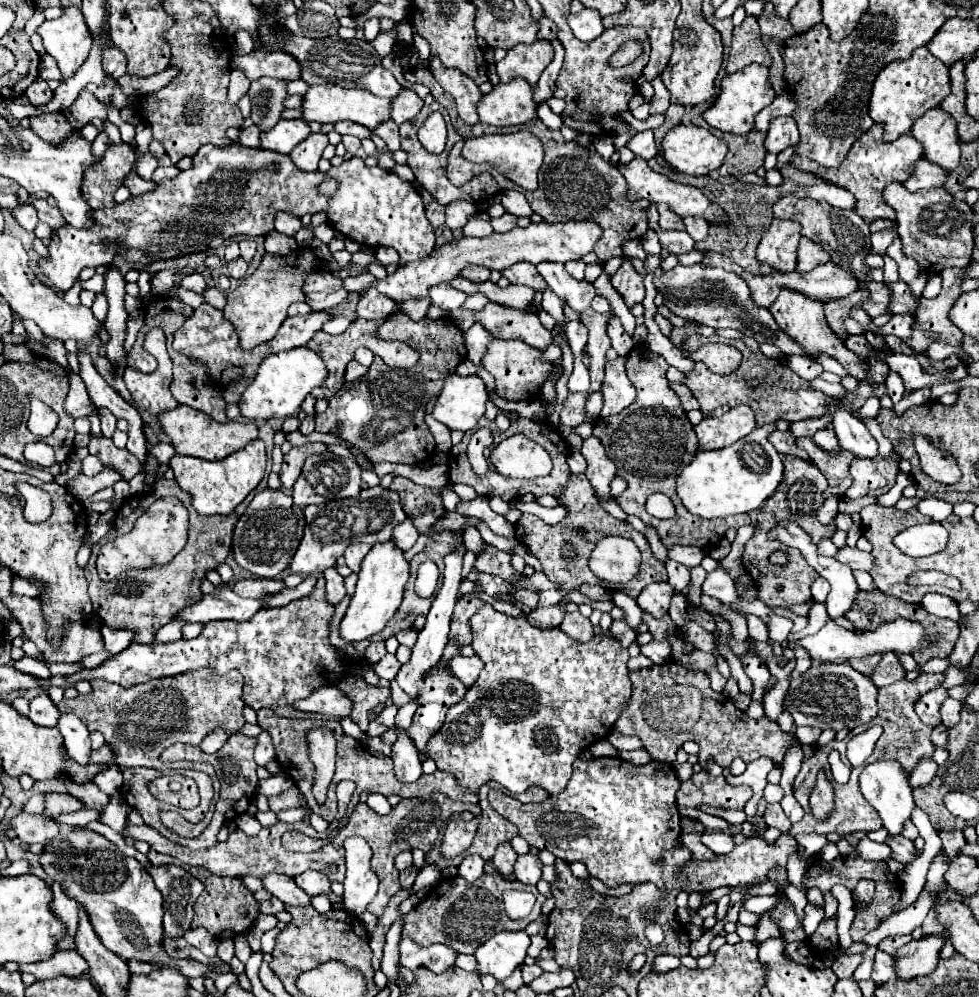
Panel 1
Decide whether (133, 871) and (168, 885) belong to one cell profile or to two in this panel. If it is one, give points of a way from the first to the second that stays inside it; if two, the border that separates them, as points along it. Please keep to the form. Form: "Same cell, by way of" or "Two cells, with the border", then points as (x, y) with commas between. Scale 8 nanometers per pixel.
Two cells, with the border (147, 871), (151, 875), (151, 878), (153, 878), (155, 886), (159, 889), (159, 892), (161, 892), (162, 894), (164, 910), (163, 934), (166, 939)

